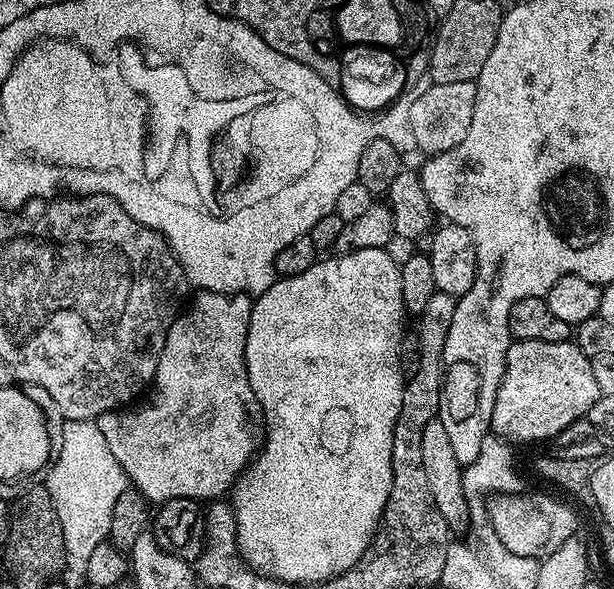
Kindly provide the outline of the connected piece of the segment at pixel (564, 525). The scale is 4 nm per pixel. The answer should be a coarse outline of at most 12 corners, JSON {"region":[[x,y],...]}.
{"region":[[496,494],[501,549],[546,558],[574,537],[573,510],[545,494]]}

